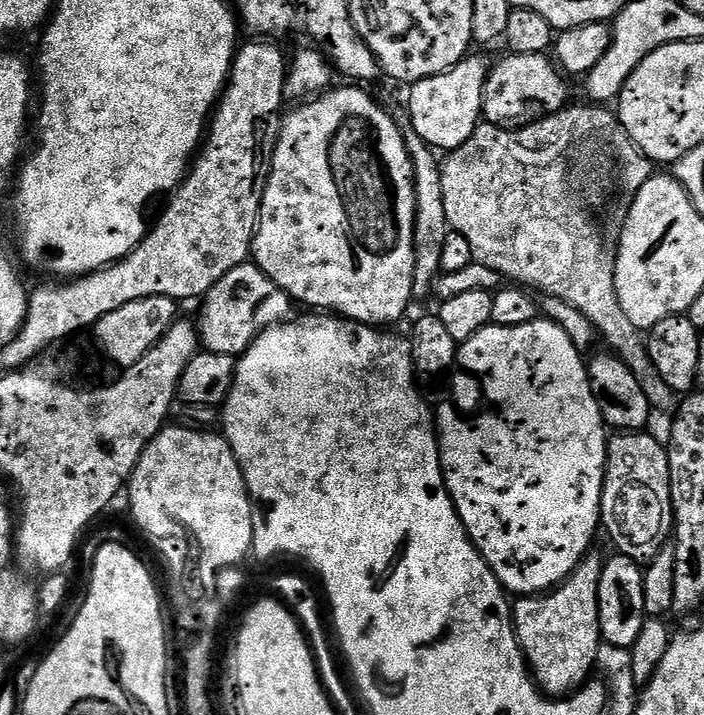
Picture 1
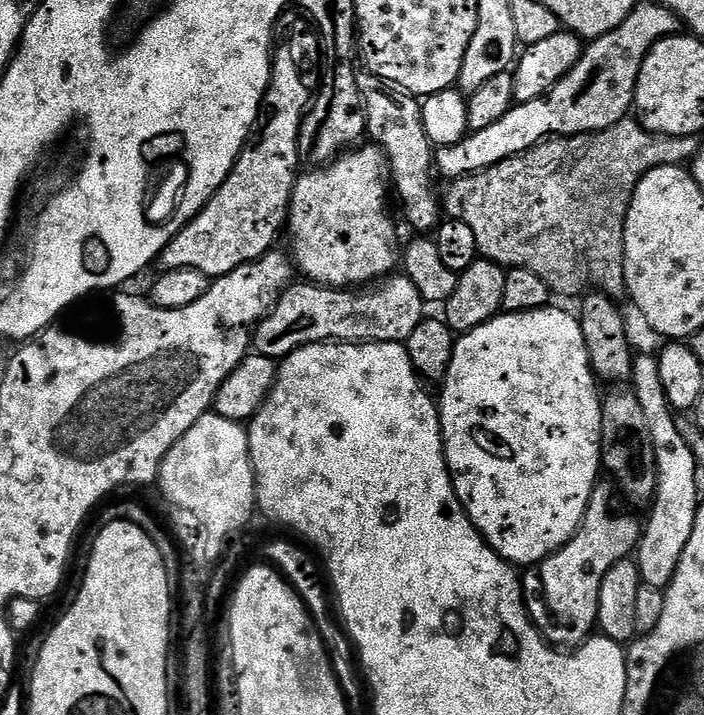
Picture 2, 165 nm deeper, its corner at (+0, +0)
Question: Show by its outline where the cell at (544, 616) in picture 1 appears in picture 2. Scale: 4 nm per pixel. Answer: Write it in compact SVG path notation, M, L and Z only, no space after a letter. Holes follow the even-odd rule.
M603 490L593 492L580 529L534 570L523 573L524 609L541 636L553 646L579 646L593 635L602 578L618 561L629 559L640 543L641 521L636 521L620 505L621 497L616 496L607 496Z

